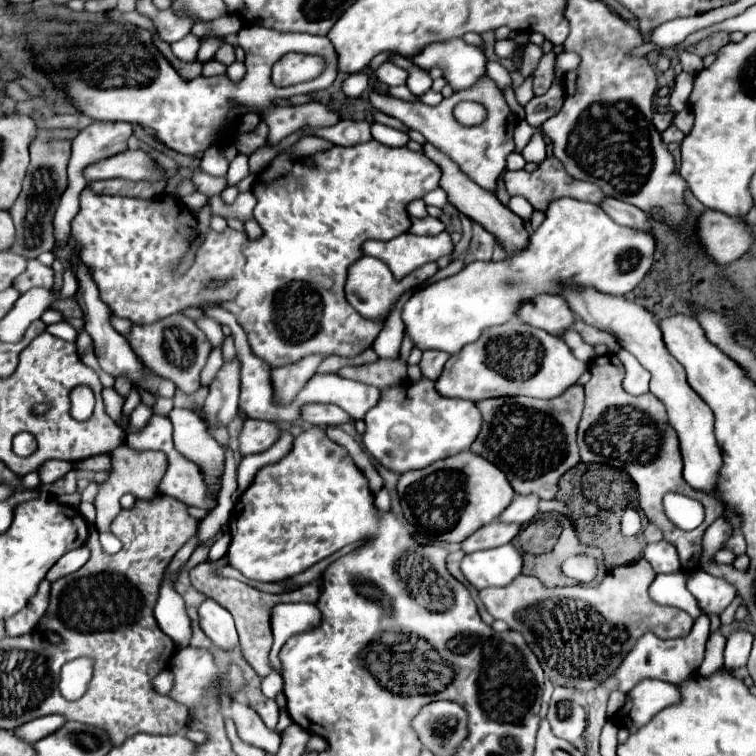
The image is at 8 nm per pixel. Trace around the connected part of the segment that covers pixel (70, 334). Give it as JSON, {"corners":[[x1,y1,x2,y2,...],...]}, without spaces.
{"corners":[[68,321,52,323,52,325,46,327,46,331,52,333,52,335,56,335,56,337,60,337,60,339,64,339,64,341,76,341,76,335,78,335,78,331]]}

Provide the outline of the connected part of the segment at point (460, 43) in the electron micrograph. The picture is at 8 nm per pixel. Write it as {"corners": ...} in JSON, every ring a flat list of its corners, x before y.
{"corners":[[446,39,426,45,418,55,412,55,410,61,430,69,440,67,448,83,458,91,476,83,486,75,486,57,480,47,468,45,464,39]]}

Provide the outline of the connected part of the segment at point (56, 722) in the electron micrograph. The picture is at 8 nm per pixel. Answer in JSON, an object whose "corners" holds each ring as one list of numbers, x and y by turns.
{"corners":[[46,715,46,717,42,717,42,719,34,719,34,721,18,727,18,729,16,729,16,735,18,735,20,739,26,739,26,741,30,741,30,743,36,743,36,741,40,741,44,735,50,735,50,733,58,731,66,721,68,721,68,719,66,719,64,715]]}

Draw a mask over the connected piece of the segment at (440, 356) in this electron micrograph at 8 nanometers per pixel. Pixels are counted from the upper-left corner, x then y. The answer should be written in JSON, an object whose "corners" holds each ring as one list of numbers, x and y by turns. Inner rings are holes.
{"corners":[[424,351,422,361,420,361,422,375,424,375,426,379,436,381,436,379,442,375,442,369,444,369,444,363,448,361,448,357,450,357,450,355,446,355,444,351]]}

